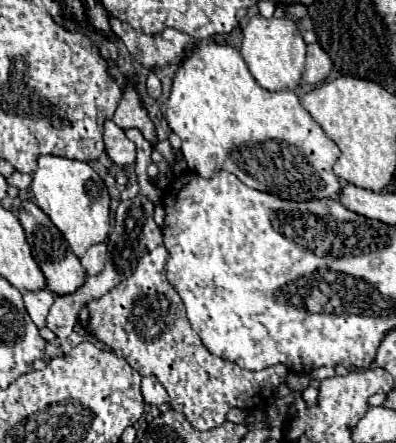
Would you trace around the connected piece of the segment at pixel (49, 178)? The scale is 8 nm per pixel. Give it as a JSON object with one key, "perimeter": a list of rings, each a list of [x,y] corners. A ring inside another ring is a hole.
{"perimeter":[[[40,156],[30,190],[36,204],[58,226],[78,258],[82,258],[90,246],[106,240],[110,230],[110,196],[104,180],[86,162],[60,156]]]}

